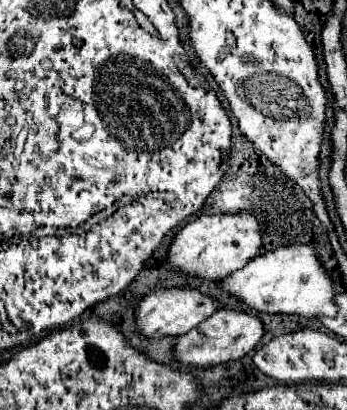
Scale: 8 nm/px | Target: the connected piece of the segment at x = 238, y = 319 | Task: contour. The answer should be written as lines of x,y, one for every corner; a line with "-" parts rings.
219,309
215,315
199,323
199,327
191,329
187,335
177,337
177,353
175,359
179,359
185,365
217,365
233,359
245,357
251,349
257,347
261,337
265,335
265,325
259,317
247,313
247,311
237,311
237,309

